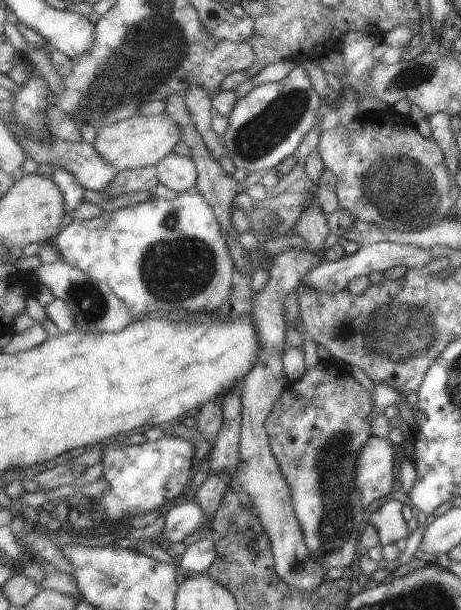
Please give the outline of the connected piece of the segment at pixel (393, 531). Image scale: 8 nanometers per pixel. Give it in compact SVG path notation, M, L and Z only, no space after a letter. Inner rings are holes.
M401 495L395 496L372 516L372 523L380 531L383 544L401 545L413 532L414 522L407 522L403 515L406 501L407 499Z

